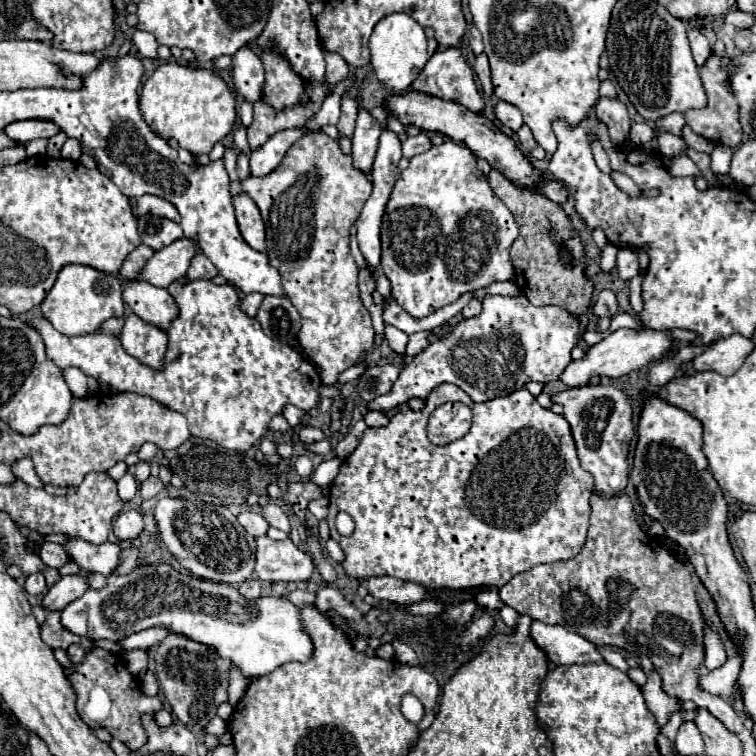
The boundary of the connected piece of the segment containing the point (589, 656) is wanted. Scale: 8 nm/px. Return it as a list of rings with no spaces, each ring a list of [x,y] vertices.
[[[533,622],[533,640],[555,664],[601,664],[603,656],[595,644],[563,626]]]

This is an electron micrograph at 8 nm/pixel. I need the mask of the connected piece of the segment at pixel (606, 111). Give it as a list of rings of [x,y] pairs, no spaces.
[[[599,98],[595,106],[595,116],[609,128],[609,136],[615,144],[623,144],[629,138],[631,120],[627,116],[627,108],[621,100]]]

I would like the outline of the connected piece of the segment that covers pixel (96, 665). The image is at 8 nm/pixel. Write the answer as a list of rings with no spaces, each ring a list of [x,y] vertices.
[[[95,648],[91,654],[87,654],[85,660],[83,660],[83,664],[71,664],[69,658],[67,658],[67,654],[65,654],[65,650],[55,650],[55,658],[57,658],[63,666],[71,666],[71,668],[73,668],[73,674],[69,676],[69,682],[71,682],[71,686],[75,688],[75,692],[77,692],[77,696],[79,696],[79,702],[83,702],[83,700],[87,698],[89,690],[95,688],[95,686],[103,686],[103,688],[109,692],[111,702],[113,702],[111,714],[109,714],[109,718],[103,720],[99,726],[101,726],[101,728],[107,728],[107,730],[113,734],[113,738],[117,738],[117,740],[121,740],[123,744],[127,744],[127,748],[129,748],[131,752],[137,752],[137,750],[145,744],[145,740],[147,740],[147,732],[145,732],[145,728],[143,728],[143,724],[141,724],[141,716],[143,716],[143,714],[149,714],[149,716],[155,718],[155,714],[163,708],[159,696],[149,696],[149,698],[147,698],[147,696],[139,690],[139,686],[135,684],[133,676],[131,676],[129,672],[125,674],[125,670],[123,670],[121,664],[119,664],[119,656],[115,656],[115,654],[111,654],[111,652],[103,650],[103,648]]]

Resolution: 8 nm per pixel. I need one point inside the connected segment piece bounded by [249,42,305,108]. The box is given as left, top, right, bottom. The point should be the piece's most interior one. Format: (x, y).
(283, 87)

